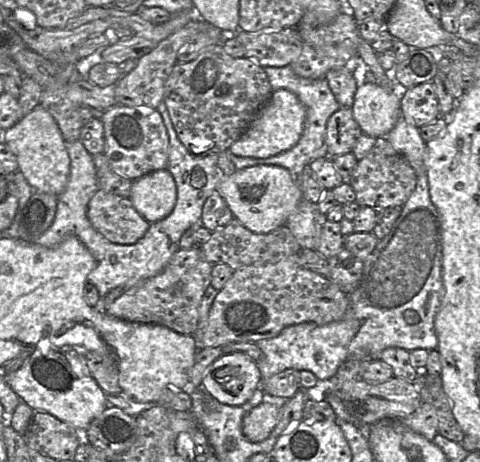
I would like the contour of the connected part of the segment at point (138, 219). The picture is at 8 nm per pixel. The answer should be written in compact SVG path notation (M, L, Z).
M98 189L88 203L87 216L96 231L117 244L134 244L150 224L133 206L130 198Z

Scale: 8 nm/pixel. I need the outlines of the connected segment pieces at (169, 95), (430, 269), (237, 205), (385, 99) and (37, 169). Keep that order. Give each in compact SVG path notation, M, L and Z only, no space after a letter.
M216 44L208 47L193 61L176 62L165 83L164 102L180 141L191 154L204 157L228 151L251 125L272 92L262 66L246 57L233 58L225 52L223 44Z
M426 173L417 175L416 186L412 194L402 206L402 211L394 222L389 233L377 243L372 253L363 261L362 278L356 289L348 295L350 300L350 308L346 316L338 321L331 322L325 325L317 325L313 322L300 323L284 328L276 337L262 339L255 344L260 348L262 355L256 362L261 373L261 382L274 374L277 374L286 369L295 369L298 371L308 370L312 372L319 380L331 378L337 372L341 363L348 359L379 359L380 353L388 347L402 348L407 351L422 348L428 351L437 349L438 338L435 332L435 317L441 305L443 296L443 280L442 280L442 219L439 211L434 206L429 193L429 184Z
M256 165L236 170L230 176L222 176L216 190L224 198L234 218L259 234L285 226L303 198L302 190L292 174L277 165Z
M366 82L359 86L351 110L362 133L386 137L400 118L400 95L395 85L388 88Z
M38 106L3 134L3 142L17 157L19 170L35 191L60 196L68 182L70 157L57 122L49 111Z

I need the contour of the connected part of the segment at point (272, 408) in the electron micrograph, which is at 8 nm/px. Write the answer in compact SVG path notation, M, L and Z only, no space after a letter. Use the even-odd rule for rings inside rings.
M264 394L264 400L259 405L249 409L243 418L242 432L245 438L250 442L261 442L269 437L277 423L280 409L281 401L271 399Z

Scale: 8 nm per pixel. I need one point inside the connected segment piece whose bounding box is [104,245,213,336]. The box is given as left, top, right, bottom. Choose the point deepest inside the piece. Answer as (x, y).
(172, 298)

